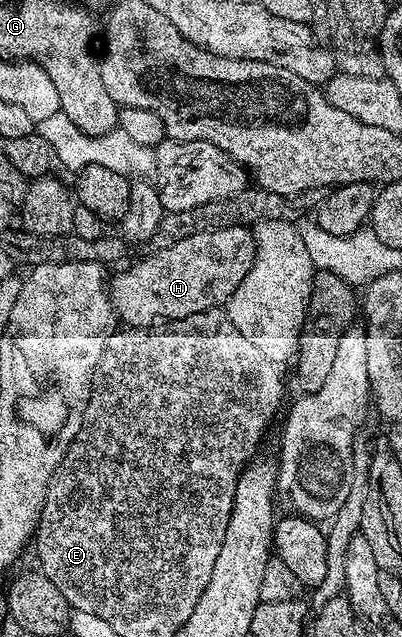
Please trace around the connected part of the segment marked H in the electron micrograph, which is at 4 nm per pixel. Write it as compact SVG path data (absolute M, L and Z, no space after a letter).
M248 227L220 228L219 230L203 230L199 234L191 234L187 238L179 238L179 242L169 244L166 248L150 251L150 256L142 258L138 264L125 268L117 277L108 281L109 301L113 303L113 311L122 325L130 328L147 328L158 322L168 322L187 318L191 314L208 312L224 305L229 297L243 282L255 262L255 242L253 233Z

